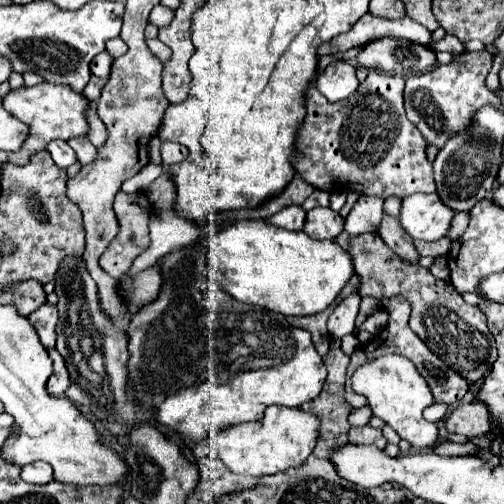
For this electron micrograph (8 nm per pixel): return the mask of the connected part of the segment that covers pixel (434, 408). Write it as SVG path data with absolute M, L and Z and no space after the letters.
M432 404L426 408L426 420L428 422L438 422L440 418L444 418L448 406L446 404Z

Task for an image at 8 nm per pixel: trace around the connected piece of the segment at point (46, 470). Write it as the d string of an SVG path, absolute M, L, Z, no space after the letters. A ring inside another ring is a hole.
M44 462L28 464L22 468L22 478L24 482L30 482L30 484L48 484L52 482L52 466Z

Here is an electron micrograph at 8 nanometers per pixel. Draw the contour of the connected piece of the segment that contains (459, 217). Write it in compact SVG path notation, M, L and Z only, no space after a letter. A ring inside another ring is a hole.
M464 212L464 214L456 214L454 220L452 220L452 230L448 232L446 238L450 238L450 240L460 238L460 236L464 234L466 226L468 226L468 212Z

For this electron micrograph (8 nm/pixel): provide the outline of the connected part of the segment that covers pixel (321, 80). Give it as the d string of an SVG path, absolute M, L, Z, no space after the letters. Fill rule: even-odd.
M336 60L324 72L318 74L316 86L328 98L328 102L344 100L358 88L356 70L346 60Z

